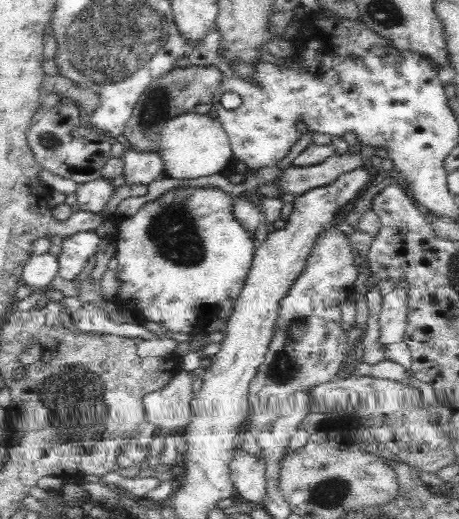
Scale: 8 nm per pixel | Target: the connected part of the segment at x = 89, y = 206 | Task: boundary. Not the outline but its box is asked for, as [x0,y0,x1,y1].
[76,176,116,213]

